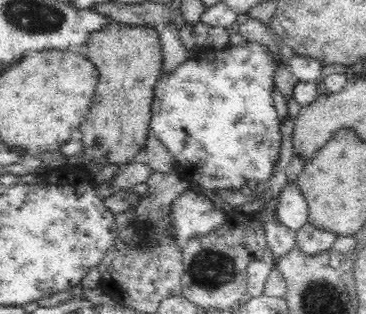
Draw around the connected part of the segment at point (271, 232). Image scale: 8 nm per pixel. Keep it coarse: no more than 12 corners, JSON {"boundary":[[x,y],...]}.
{"boundary":[[273,214],[261,215],[268,259],[274,263],[297,246],[297,231]]}

